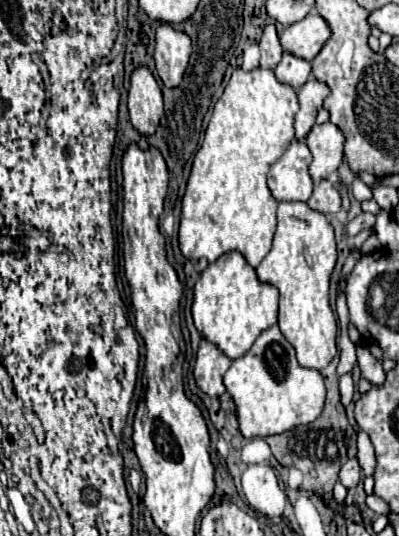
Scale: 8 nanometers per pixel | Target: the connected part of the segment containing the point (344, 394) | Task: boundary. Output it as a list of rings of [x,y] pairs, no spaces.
[[[348,372],[340,378],[340,398],[344,406],[352,402],[352,394],[354,394],[354,380],[352,380],[352,372]]]

